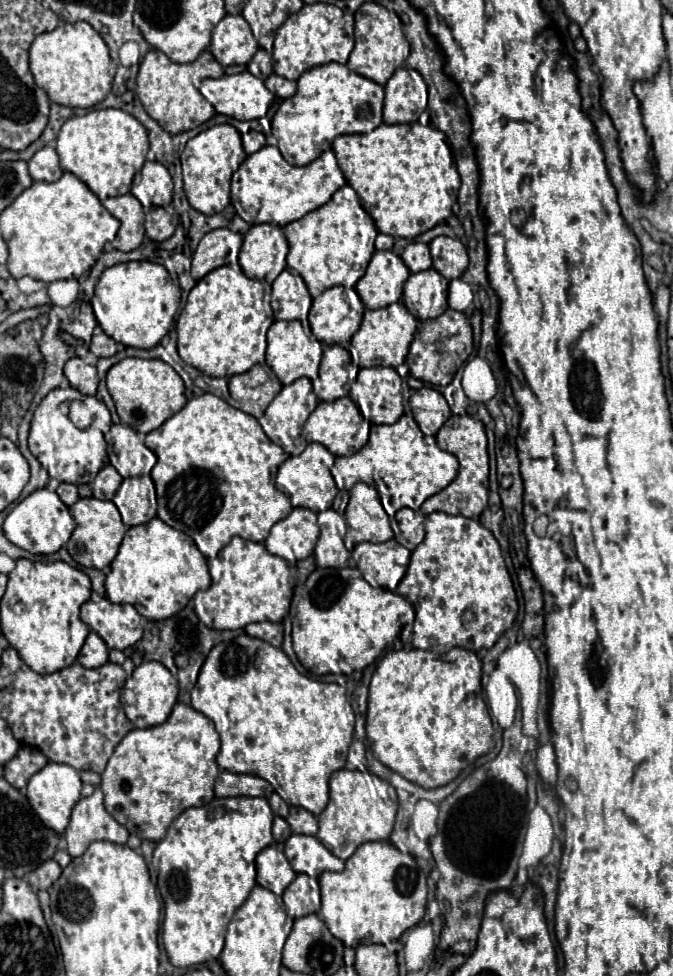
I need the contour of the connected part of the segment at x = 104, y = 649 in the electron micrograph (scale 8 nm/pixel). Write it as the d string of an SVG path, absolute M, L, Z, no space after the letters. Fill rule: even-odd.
M90 632L80 654L78 654L78 662L84 668L100 668L108 662L108 646L104 644L104 640L100 640L100 636L96 636L96 632Z

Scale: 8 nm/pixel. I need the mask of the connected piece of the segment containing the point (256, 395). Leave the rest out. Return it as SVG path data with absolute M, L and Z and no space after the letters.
M256 364L252 370L232 376L228 380L228 388L230 396L240 402L240 406L236 406L238 410L260 418L274 396L282 390L282 384L274 374L268 374L264 366Z

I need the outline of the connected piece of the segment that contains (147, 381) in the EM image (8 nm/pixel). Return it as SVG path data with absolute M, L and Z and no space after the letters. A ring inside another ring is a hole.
M124 358L108 370L106 384L112 400L116 402L116 410L122 424L128 424L140 434L156 430L164 420L168 420L186 404L184 382L174 372L174 368L162 360Z

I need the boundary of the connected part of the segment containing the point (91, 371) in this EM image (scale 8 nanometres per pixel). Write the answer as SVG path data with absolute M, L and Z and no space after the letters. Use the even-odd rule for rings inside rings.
M70 358L64 366L64 376L68 378L70 386L82 394L96 394L98 388L98 374L96 366L86 364L82 358Z

